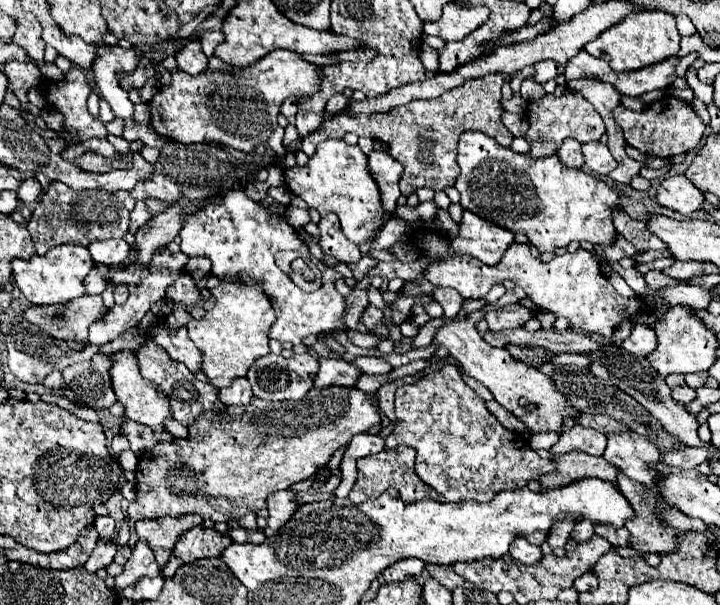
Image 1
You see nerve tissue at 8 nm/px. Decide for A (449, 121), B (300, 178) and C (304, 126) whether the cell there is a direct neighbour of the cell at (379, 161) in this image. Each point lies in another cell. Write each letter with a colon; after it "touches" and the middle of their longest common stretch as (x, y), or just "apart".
A: touches (402, 171)
B: touches (377, 185)
C: apart

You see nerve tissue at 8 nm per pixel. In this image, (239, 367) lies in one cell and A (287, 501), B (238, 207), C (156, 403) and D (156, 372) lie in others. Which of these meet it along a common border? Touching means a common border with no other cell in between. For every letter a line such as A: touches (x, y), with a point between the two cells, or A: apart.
A: apart
B: touches (265, 291)
C: apart
D: touches (212, 385)

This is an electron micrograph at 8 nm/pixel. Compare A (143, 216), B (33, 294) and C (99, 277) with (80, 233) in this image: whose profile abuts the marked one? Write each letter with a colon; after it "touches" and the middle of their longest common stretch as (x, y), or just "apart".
A: touches (129, 216)
B: touches (61, 244)
C: apart

